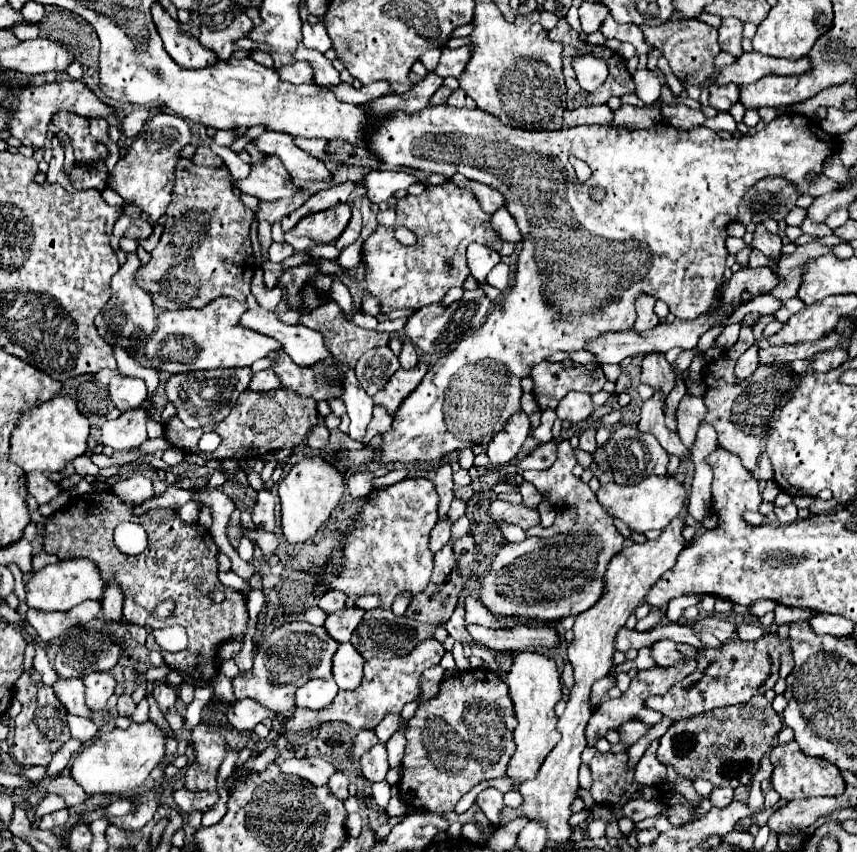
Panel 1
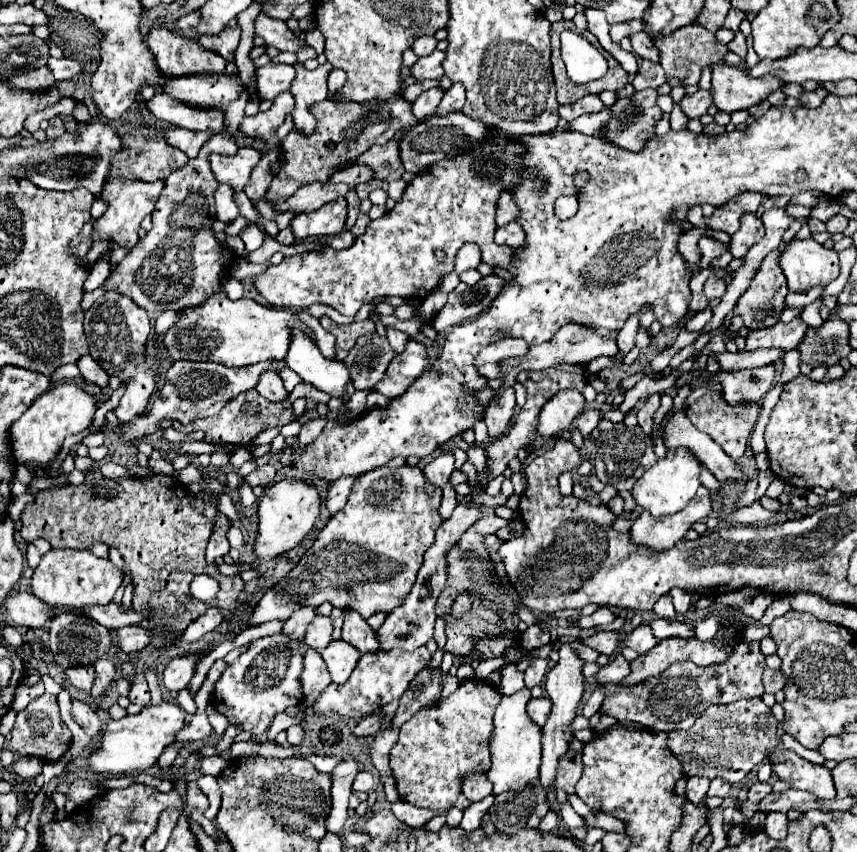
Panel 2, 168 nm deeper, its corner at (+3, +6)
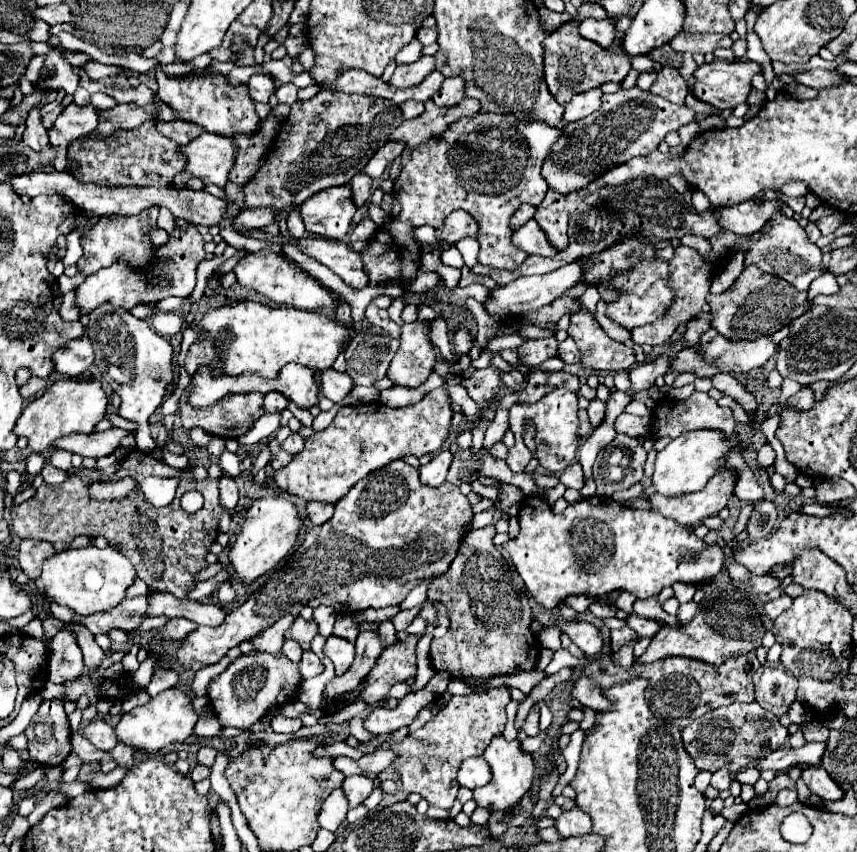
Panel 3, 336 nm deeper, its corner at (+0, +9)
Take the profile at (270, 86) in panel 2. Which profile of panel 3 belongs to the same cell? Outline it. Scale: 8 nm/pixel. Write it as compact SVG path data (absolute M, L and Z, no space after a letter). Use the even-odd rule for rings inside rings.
M259 72L259 74L253 74L245 86L247 86L249 98L251 98L253 102L263 102L263 104L267 104L269 96L275 92L275 88L273 88L273 84L271 84L271 78L269 78L269 76L261 76L261 72Z

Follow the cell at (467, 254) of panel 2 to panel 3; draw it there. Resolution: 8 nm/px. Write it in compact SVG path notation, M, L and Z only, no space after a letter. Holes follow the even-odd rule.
M455 246L449 248L449 250L443 250L443 252L441 252L441 258L443 258L443 262L445 262L447 266L453 266L453 268L463 268L463 266L465 266L463 256L459 254L459 250L457 250Z

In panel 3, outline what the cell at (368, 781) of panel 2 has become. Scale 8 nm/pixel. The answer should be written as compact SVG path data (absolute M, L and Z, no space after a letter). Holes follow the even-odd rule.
M349 776L349 778L345 778L341 788L343 788L345 796L347 796L349 808L355 808L355 806L365 802L365 798L373 792L375 784L373 784L373 780L365 778L365 776Z

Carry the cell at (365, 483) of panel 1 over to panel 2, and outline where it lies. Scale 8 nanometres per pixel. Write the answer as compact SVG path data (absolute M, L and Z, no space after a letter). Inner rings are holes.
M340 477L330 485L328 499L326 499L326 505L328 505L330 513L336 513L346 505L346 501L350 497L350 491L352 491L352 485L354 485L356 479L358 477Z

